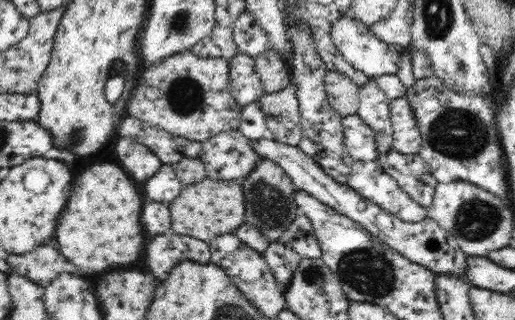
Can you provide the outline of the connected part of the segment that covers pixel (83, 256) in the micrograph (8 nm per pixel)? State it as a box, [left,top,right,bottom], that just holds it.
[56,163,144,273]

